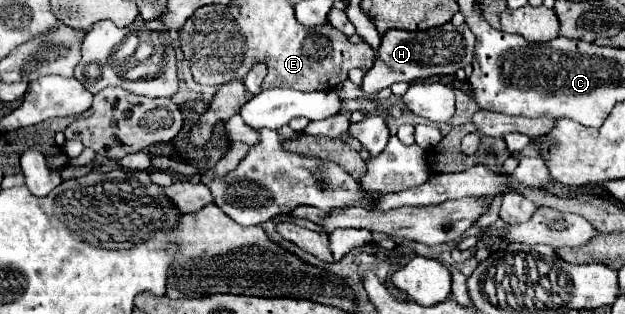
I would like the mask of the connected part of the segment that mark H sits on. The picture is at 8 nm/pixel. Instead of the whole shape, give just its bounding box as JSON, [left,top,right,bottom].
[361,24,475,94]

